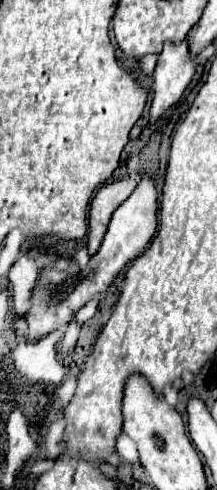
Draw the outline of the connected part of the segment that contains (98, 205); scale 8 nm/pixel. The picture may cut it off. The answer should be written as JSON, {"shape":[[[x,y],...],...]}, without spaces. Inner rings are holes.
{"shape":[[[121,178],[121,180],[113,180],[107,182],[99,188],[97,196],[91,202],[91,210],[89,210],[89,254],[95,254],[97,248],[101,246],[101,240],[107,232],[107,224],[111,220],[111,214],[117,210],[117,206],[129,198],[129,194],[133,192],[133,188],[137,186],[137,182],[133,178]]]}

